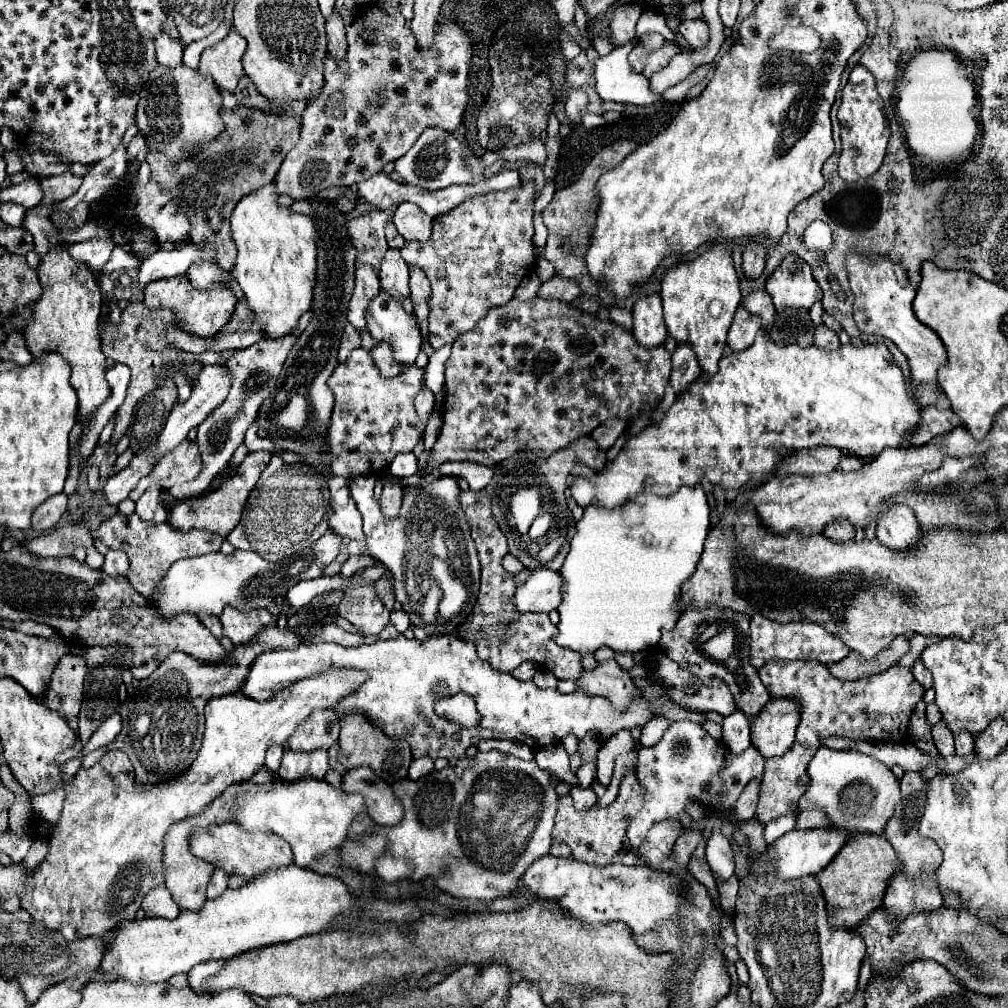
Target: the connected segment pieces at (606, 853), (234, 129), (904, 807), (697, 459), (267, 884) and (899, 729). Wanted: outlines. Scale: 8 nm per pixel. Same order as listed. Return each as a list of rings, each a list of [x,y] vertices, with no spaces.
[[[632,771],[628,775],[624,775],[624,779],[620,783],[620,793],[618,793],[616,801],[608,807],[576,811],[570,797],[560,797],[560,807],[556,813],[556,825],[554,825],[552,837],[558,837],[566,845],[570,845],[576,861],[592,863],[592,865],[608,865],[610,859],[622,849],[622,837],[626,835],[626,827],[630,825],[630,819],[638,813],[642,803],[644,803],[642,789]]]
[[[236,107],[234,111],[222,109],[220,117],[224,119],[224,131],[210,141],[202,143],[200,153],[170,161],[164,153],[150,151],[146,161],[152,169],[152,175],[170,189],[170,193],[180,201],[184,213],[188,213],[192,221],[190,239],[196,245],[218,245],[218,265],[224,271],[232,269],[232,261],[236,261],[236,247],[232,245],[230,235],[230,213],[240,201],[240,197],[260,189],[270,183],[288,151],[298,143],[300,125],[290,115],[274,115],[272,111],[260,111],[250,107]]]
[[[914,771],[904,773],[904,777],[900,781],[902,799],[896,805],[896,811],[884,829],[884,837],[890,841],[898,859],[904,865],[904,869],[900,873],[896,873],[894,879],[890,879],[886,895],[884,895],[882,907],[884,907],[884,911],[892,923],[904,921],[908,915],[914,915],[914,913],[930,913],[930,911],[942,907],[942,895],[940,895],[938,887],[928,883],[928,875],[932,871],[936,871],[938,865],[942,863],[942,849],[932,839],[920,835],[920,831],[918,831],[920,809],[914,807],[914,803],[910,803],[916,793],[926,793],[926,783],[928,781],[922,777],[922,773],[914,773]]]
[[[760,329],[752,347],[722,357],[718,367],[716,375],[700,373],[686,391],[676,395],[674,405],[660,421],[650,423],[642,433],[630,437],[620,455],[608,461],[608,465],[588,481],[590,489],[584,477],[576,477],[570,485],[576,503],[580,507],[618,507],[642,491],[644,479],[652,479],[656,485],[694,485],[702,477],[708,477],[724,489],[738,489],[748,481],[760,479],[766,471],[774,471],[778,459],[786,453],[804,447],[854,445],[854,453],[876,457],[884,447],[902,447],[902,441],[912,437],[922,419],[922,407],[914,393],[908,391],[902,371],[892,363],[892,355],[884,343],[866,343],[862,347],[840,345],[834,351],[816,345],[804,349],[796,343],[778,345]]]
[[[298,865],[268,869],[244,887],[226,889],[218,899],[206,901],[200,911],[182,911],[174,921],[154,917],[124,921],[108,945],[102,969],[114,979],[136,983],[168,981],[178,973],[188,973],[198,963],[228,961],[252,949],[326,931],[334,917],[350,905],[352,897],[336,877],[324,877]]]
[[[774,659],[758,673],[772,699],[792,699],[800,707],[800,725],[792,749],[776,761],[766,761],[766,771],[760,785],[760,801],[756,809],[756,817],[762,823],[768,823],[784,813],[798,811],[798,799],[810,785],[808,763],[812,761],[812,753],[822,747],[824,739],[844,737],[852,741],[904,743],[908,741],[912,711],[924,695],[924,687],[916,685],[918,681],[914,679],[912,671],[900,665],[894,665],[878,675],[846,683],[832,677],[828,673],[828,667],[820,665],[818,661]]]

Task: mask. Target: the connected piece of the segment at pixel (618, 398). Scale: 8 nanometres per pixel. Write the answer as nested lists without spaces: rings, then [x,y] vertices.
[[[514,297],[506,305],[490,307],[486,317],[452,345],[452,355],[446,361],[444,425],[424,471],[432,473],[446,461],[472,461],[492,467],[516,451],[536,451],[540,457],[548,457],[576,437],[590,435],[600,423],[614,417],[634,419],[644,407],[662,399],[670,367],[670,351],[664,345],[646,349],[628,329],[578,311],[570,303],[544,297],[520,301]]]

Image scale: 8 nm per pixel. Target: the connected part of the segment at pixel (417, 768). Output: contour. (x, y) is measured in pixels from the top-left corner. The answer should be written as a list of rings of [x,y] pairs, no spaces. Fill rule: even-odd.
[[[418,757],[418,759],[412,759],[412,763],[410,763],[408,779],[418,781],[420,777],[424,777],[424,775],[428,775],[432,771],[434,771],[434,761],[430,757]]]

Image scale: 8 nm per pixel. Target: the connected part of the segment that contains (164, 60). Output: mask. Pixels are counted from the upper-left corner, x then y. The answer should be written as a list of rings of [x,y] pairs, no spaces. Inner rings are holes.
[[[162,31],[154,39],[154,45],[156,45],[158,63],[162,63],[166,67],[176,67],[182,63],[182,45],[178,39],[172,39],[168,33]]]

